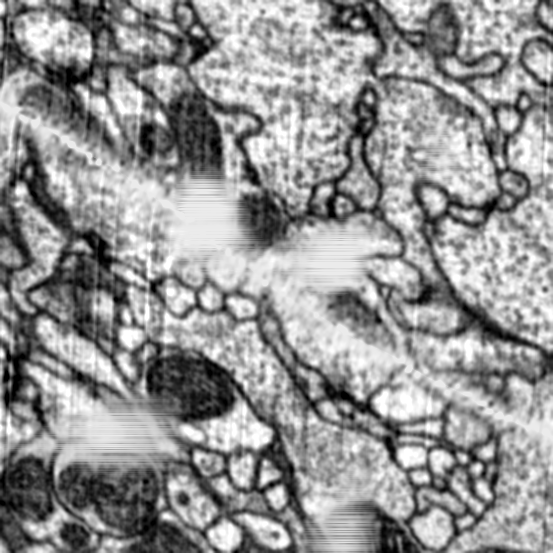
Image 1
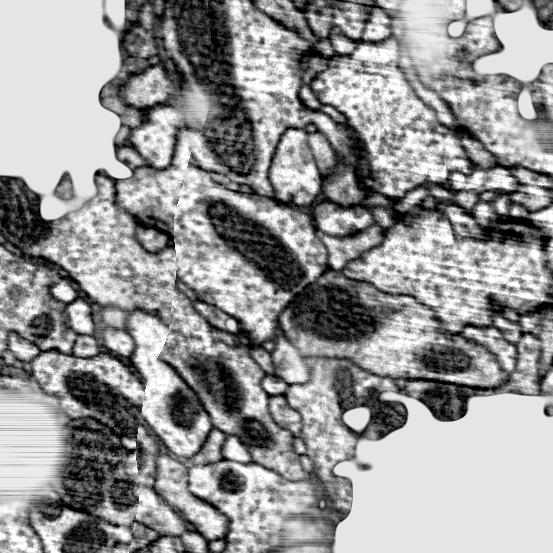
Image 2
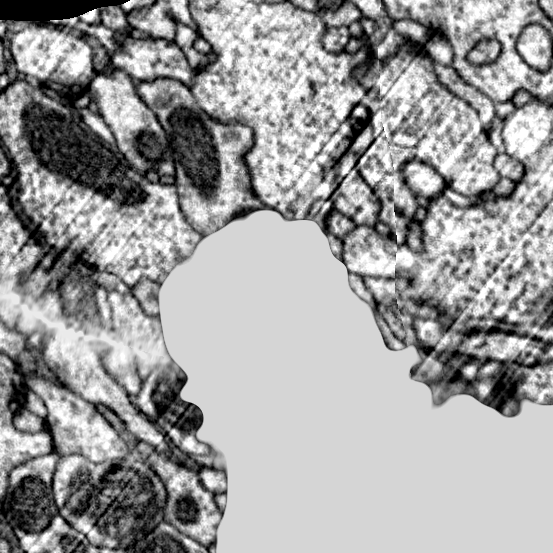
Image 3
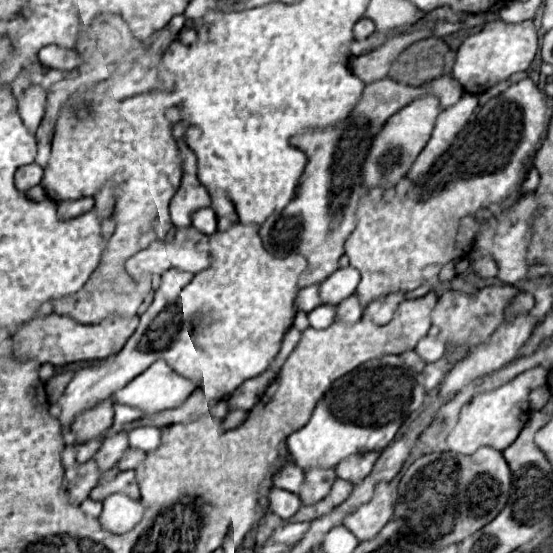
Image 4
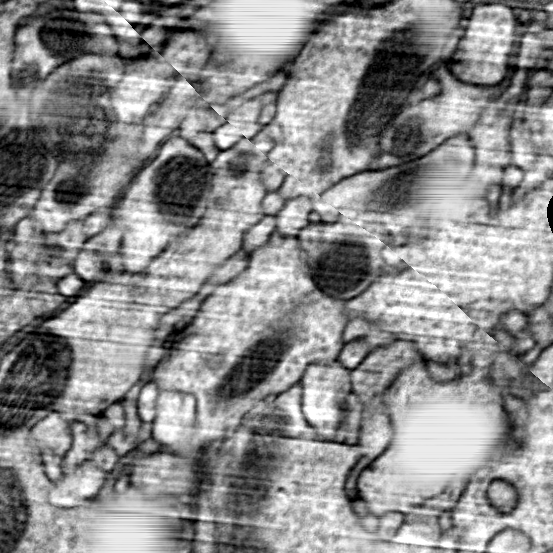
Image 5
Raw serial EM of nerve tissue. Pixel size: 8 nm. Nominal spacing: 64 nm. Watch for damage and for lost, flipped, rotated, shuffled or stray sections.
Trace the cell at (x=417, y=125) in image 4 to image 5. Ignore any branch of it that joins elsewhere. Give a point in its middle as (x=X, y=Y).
(x=423, y=126)

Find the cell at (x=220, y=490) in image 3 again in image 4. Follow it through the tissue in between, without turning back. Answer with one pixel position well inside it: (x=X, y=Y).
(x=353, y=468)

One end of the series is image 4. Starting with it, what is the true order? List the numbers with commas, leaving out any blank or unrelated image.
4, 1, 3, 5, 2

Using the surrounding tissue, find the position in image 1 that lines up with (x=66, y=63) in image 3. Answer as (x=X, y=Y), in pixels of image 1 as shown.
(x=68, y=48)

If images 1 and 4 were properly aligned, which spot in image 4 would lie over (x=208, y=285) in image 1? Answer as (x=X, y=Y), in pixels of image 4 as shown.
(x=355, y=294)

